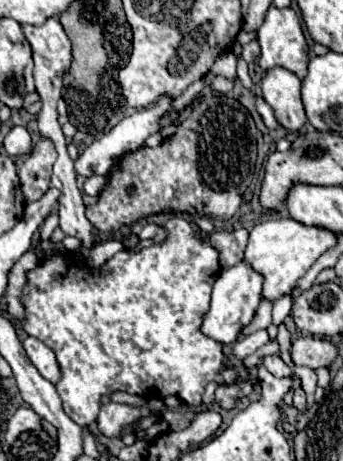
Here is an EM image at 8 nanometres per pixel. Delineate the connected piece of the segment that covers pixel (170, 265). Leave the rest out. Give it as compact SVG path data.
M172 217L166 221L164 225L166 229L166 239L162 243L156 243L152 247L144 247L140 253L130 253L130 251L120 251L116 253L108 263L106 263L106 269L102 275L94 275L92 271L88 271L88 267L84 265L84 261L80 261L80 257L76 257L76 253L70 253L70 255L50 255L46 257L34 271L28 273L28 285L24 289L24 309L26 309L26 317L28 321L24 323L24 329L28 331L28 335L40 339L44 345L48 345L56 359L58 359L58 365L62 369L62 379L56 383L56 391L62 399L62 405L64 405L64 411L66 415L78 423L80 427L88 427L90 423L96 421L98 413L100 413L100 397L104 393L114 393L114 391L126 391L126 393L134 393L134 395L140 395L140 397L146 397L146 399L166 399L168 395L178 395L184 403L188 405L200 405L200 399L202 399L202 393L204 393L204 387L210 383L210 381L216 381L218 385L228 385L228 383L234 383L236 377L238 377L238 367L234 365L226 365L226 355L222 351L222 345L218 341L212 341L210 337L206 337L202 333L202 321L204 321L204 315L208 313L208 305L210 305L210 291L212 291L212 285L220 273L220 253L216 247L212 247L212 243L208 241L208 237L204 233L200 233L192 223L188 223L186 219L182 217Z

